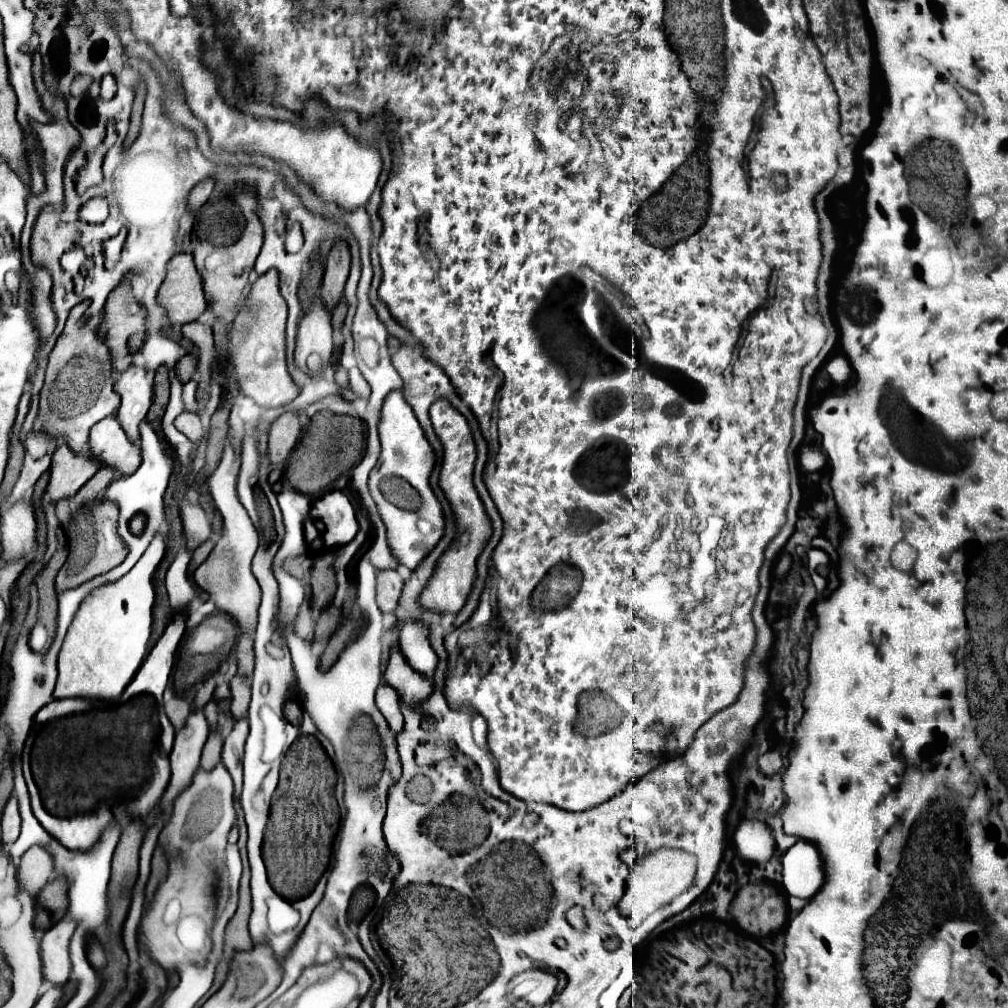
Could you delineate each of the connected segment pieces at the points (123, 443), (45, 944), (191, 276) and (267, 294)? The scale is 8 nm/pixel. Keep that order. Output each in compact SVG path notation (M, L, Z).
M115 415L93 425L89 453L95 457L95 461L101 461L103 467L113 469L115 477L127 477L129 473L135 473L141 463L139 445L127 439L121 425L115 421Z
M63 917L57 925L45 931L41 939L41 969L43 979L53 985L63 985L69 979L69 953L67 945L75 931L75 923Z
M189 253L175 255L167 265L167 275L159 287L157 303L167 311L171 325L197 321L207 309L201 277Z
M271 269L261 275L249 289L243 305L237 311L237 317L231 323L231 365L233 381L237 389L253 399L259 407L273 409L291 403L299 389L291 381L285 363L285 321L287 321L287 303L279 293L277 271Z

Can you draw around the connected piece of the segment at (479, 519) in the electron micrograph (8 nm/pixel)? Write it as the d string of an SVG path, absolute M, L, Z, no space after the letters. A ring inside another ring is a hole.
M443 399L435 401L429 415L431 415L435 435L439 437L443 451L445 451L445 459L443 459L441 471L439 471L439 487L441 487L441 491L443 491L445 499L449 501L451 511L455 515L457 533L453 537L453 543L437 559L435 571L419 595L419 605L423 609L439 613L439 615L447 615L447 613L455 615L463 607L463 603L471 591L471 585L475 579L475 559L481 553L481 549L485 547L487 539L491 537L491 523L489 523L489 517L485 515L485 509L483 509L479 495L473 487L475 443L473 443L471 429L467 425L465 417Z

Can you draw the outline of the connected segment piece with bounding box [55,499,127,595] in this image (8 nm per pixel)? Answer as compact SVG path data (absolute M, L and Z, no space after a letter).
M99 499L73 513L73 519L69 525L69 551L71 553L55 577L57 595L67 589L79 587L81 583L89 581L91 577L101 575L107 569L115 567L119 561L123 561L123 557L127 555L127 545L123 545L123 541L119 541L119 537L115 533L115 521L117 521L115 507L111 503L103 503Z

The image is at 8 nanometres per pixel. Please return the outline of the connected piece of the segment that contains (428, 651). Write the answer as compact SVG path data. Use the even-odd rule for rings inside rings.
M407 621L401 629L401 653L407 657L407 663L427 675L433 677L433 671L437 667L437 655L433 653L429 641L427 641L427 629L421 623Z

